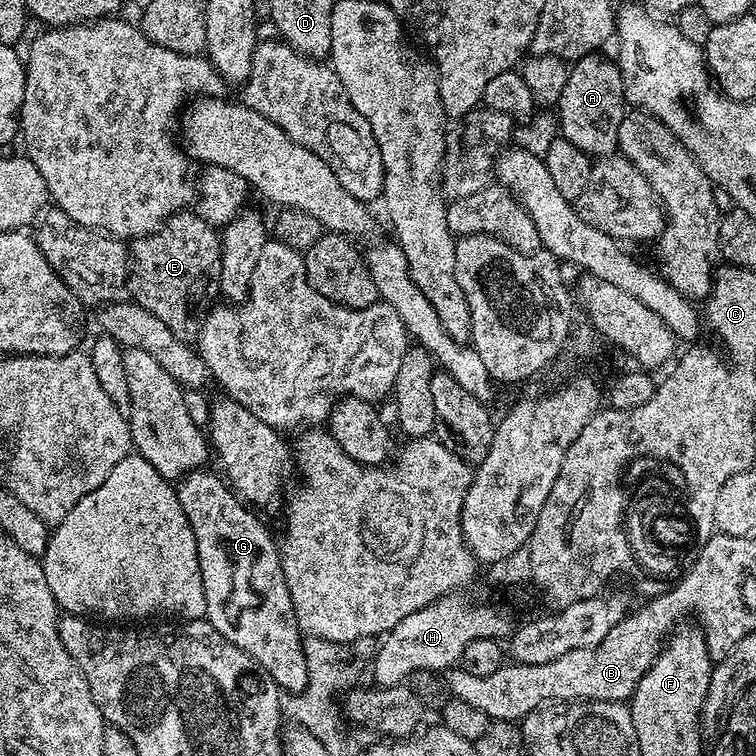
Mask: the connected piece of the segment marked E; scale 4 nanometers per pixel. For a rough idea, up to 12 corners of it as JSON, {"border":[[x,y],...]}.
{"border":[[165,222],[130,244],[127,291],[185,342],[220,267],[208,248]]}

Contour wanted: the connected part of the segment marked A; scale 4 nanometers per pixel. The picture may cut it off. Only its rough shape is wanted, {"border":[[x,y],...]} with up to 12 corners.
{"border":[[571,65],[559,131],[593,158],[618,148],[626,115],[620,65]]}

